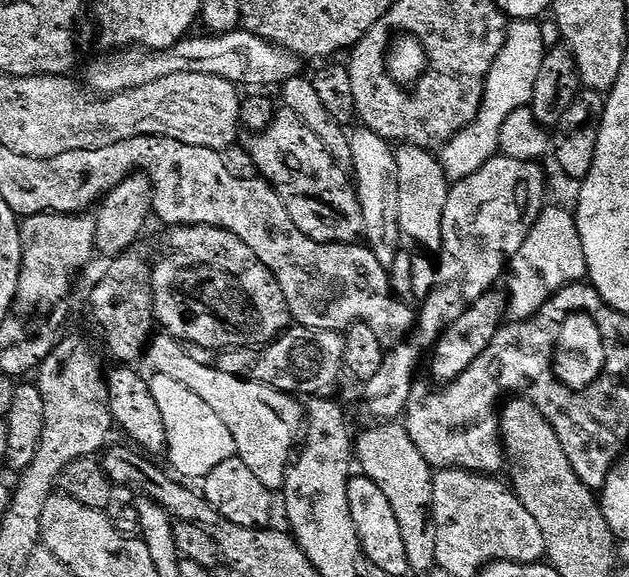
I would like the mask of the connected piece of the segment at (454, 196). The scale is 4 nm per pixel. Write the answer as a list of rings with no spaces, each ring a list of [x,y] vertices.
[[[501,153],[494,156],[468,177],[457,180],[448,193],[448,205],[444,205],[444,237],[440,258],[437,260],[438,272],[436,285],[432,285],[432,293],[421,300],[416,311],[416,326],[405,341],[395,343],[387,350],[384,365],[361,388],[362,399],[366,402],[366,411],[374,421],[398,421],[406,414],[408,397],[412,397],[412,389],[419,378],[418,366],[423,366],[422,351],[429,352],[439,337],[452,325],[452,321],[465,313],[469,307],[476,305],[480,297],[499,285],[498,278],[507,274],[510,260],[520,253],[520,245],[524,245],[539,219],[543,218],[546,200],[546,175],[542,172],[543,164],[538,161],[516,161],[516,157],[508,157]]]

